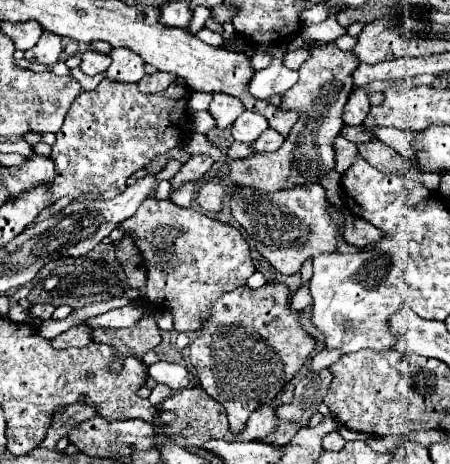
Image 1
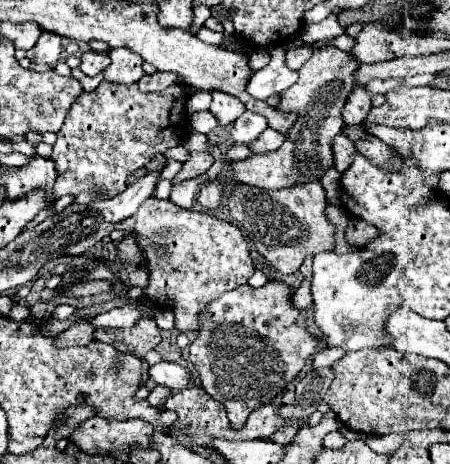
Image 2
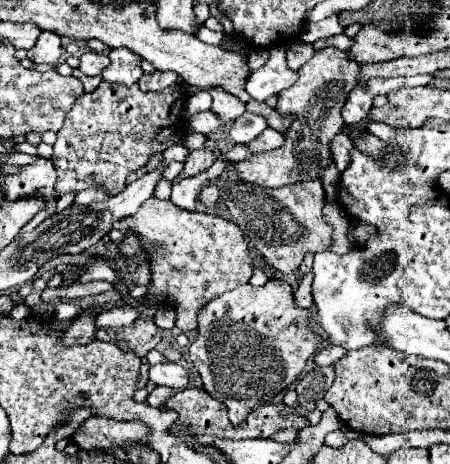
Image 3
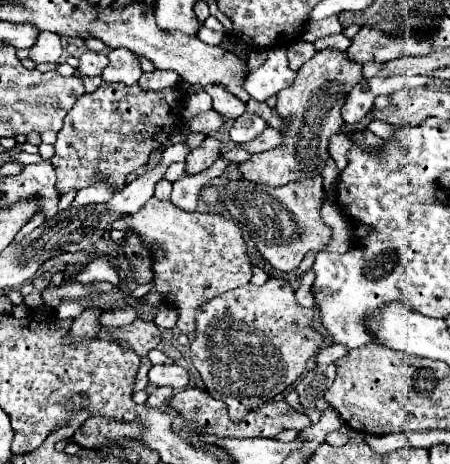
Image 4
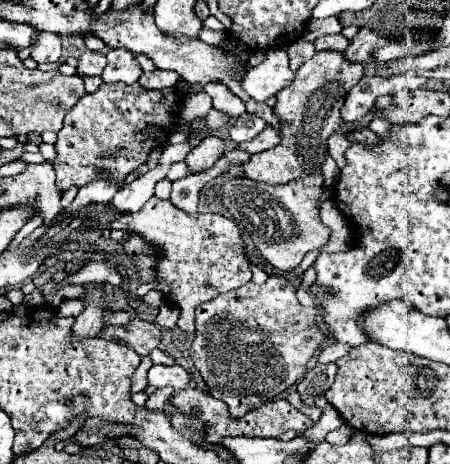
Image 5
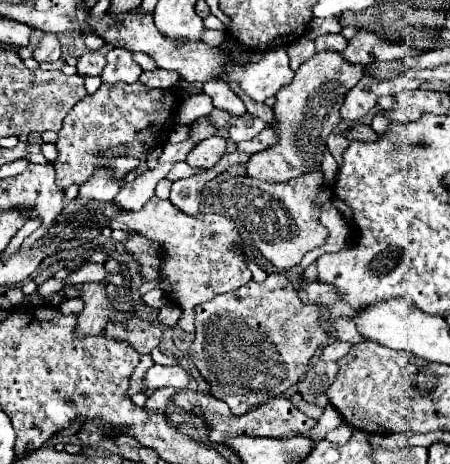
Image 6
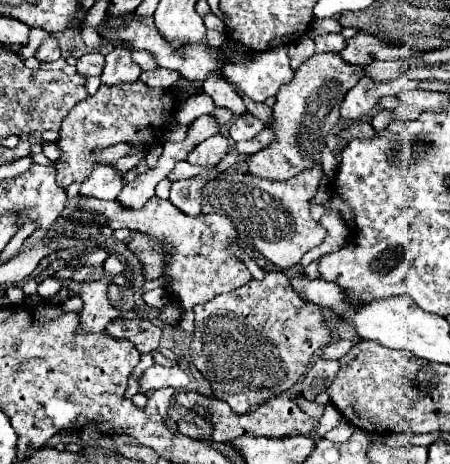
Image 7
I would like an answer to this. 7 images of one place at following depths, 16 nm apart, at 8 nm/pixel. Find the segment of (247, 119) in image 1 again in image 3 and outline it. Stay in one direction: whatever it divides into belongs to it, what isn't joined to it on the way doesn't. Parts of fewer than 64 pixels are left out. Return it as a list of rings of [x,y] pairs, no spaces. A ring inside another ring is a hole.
[[[244,112],[240,118],[236,118],[236,122],[230,128],[230,136],[234,142],[238,144],[248,144],[252,142],[258,134],[262,134],[262,130],[266,130],[268,124],[262,116],[252,114],[252,112]]]

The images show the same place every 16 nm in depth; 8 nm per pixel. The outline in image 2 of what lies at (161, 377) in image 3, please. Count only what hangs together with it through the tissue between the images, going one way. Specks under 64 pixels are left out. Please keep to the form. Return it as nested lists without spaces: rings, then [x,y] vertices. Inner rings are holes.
[[[158,362],[158,364],[150,366],[148,374],[156,384],[164,384],[172,390],[184,390],[190,384],[188,370],[180,364],[172,364],[172,362]]]

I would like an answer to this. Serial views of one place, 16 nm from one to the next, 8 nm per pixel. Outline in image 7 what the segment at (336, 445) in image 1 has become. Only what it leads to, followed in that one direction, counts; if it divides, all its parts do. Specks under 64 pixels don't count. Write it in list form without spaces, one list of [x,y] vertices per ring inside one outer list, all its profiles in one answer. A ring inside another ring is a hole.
[[[340,420],[340,424],[336,426],[336,430],[332,430],[332,432],[328,432],[328,440],[330,442],[338,442],[338,444],[344,444],[344,442],[348,442],[348,438],[352,436],[352,432],[354,432],[354,426],[352,424],[348,424],[346,420]]]

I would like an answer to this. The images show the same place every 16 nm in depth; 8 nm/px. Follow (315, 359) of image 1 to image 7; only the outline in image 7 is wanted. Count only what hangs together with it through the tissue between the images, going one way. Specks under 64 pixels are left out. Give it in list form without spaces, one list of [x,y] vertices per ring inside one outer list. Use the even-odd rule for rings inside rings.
[[[336,340],[336,342],[332,342],[332,344],[328,344],[326,348],[324,348],[324,354],[320,356],[320,358],[332,358],[332,360],[338,360],[338,358],[342,358],[348,350],[352,348],[352,342],[348,342],[348,340]]]

